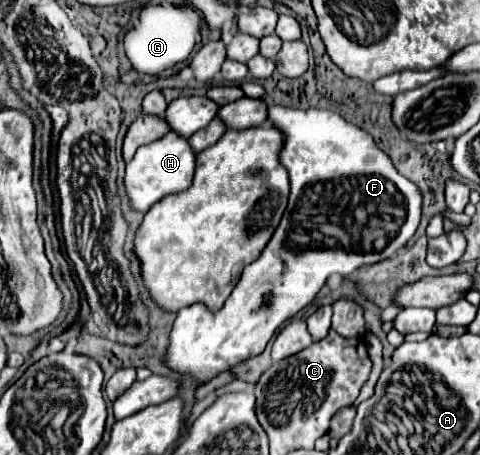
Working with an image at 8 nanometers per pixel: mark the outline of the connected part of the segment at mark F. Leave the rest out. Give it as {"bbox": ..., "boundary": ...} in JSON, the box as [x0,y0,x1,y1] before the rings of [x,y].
{"bbox":[163,104,419,382],"boundary":[[[267,104],[267,110],[269,122],[285,134],[279,162],[287,168],[291,180],[289,204],[263,254],[243,270],[239,282],[219,312],[213,314],[203,304],[193,304],[179,310],[169,334],[169,346],[163,364],[171,372],[189,376],[195,382],[209,382],[231,366],[259,356],[273,332],[285,320],[305,308],[331,274],[341,274],[347,278],[355,268],[363,264],[375,264],[391,256],[407,244],[419,226],[419,188],[395,170],[389,156],[375,146],[373,138],[365,130],[353,126],[331,110],[297,110],[279,104]]]}

